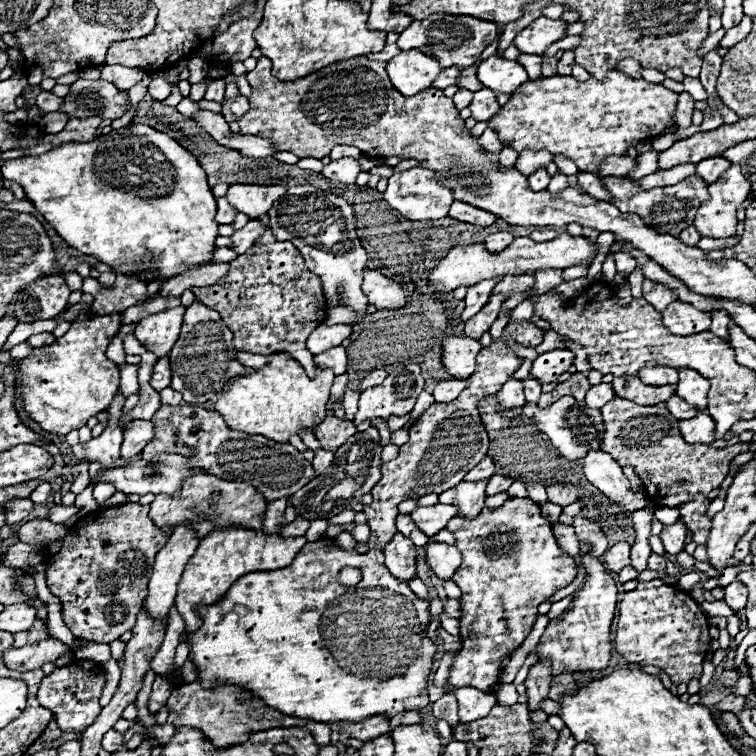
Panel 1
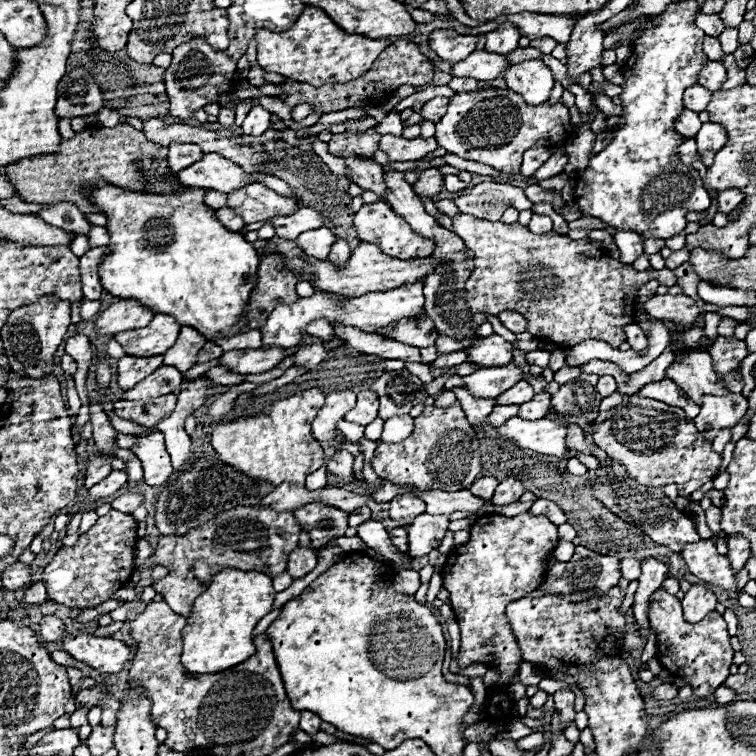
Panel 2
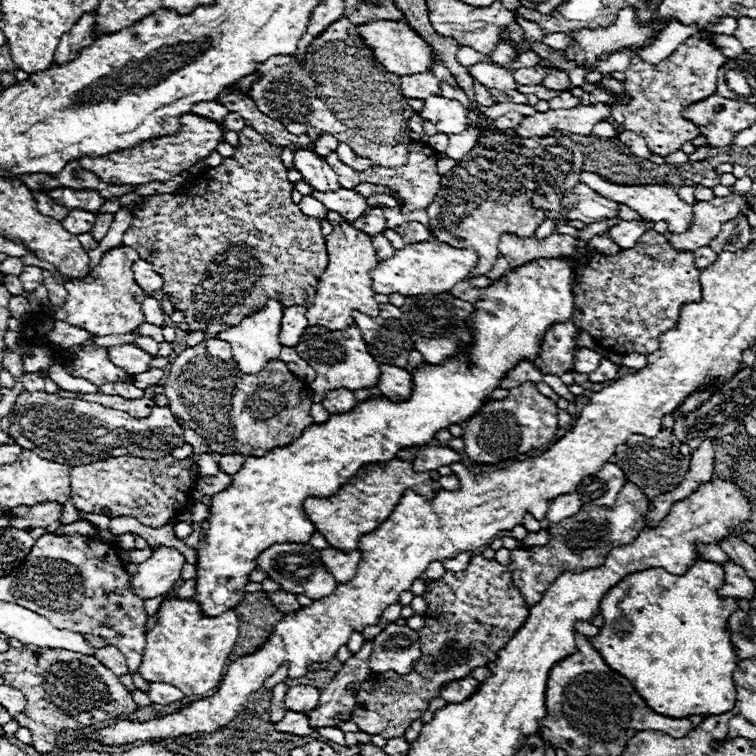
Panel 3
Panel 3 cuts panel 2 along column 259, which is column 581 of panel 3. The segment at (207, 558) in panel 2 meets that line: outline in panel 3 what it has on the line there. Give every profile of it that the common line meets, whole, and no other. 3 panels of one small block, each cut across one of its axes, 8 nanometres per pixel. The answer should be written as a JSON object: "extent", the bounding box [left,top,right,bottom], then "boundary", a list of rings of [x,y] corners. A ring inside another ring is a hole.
{"extent":[510,484,650,606],"boundary":[[[624,484],[614,506],[582,506],[580,512],[570,516],[568,520],[550,524],[550,542],[546,546],[526,548],[530,560],[518,560],[518,550],[510,554],[510,572],[514,584],[520,588],[528,606],[540,602],[548,586],[562,572],[584,572],[588,568],[596,568],[604,564],[608,552],[614,546],[630,544],[646,526],[650,500],[642,496],[642,490],[634,484]]]}

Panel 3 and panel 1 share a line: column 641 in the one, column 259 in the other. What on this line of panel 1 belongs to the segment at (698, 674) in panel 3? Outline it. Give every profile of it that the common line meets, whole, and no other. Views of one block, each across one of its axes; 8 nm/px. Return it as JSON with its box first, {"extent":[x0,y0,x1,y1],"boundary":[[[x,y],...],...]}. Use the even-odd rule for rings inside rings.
{"extent":[184,538,436,722],"boundary":[[[322,538],[316,542],[308,542],[302,552],[298,552],[298,556],[294,558],[294,562],[282,570],[274,570],[274,572],[250,572],[242,578],[238,578],[234,582],[234,586],[230,588],[230,592],[214,606],[200,606],[198,608],[204,626],[192,634],[184,634],[184,640],[190,642],[190,658],[194,660],[196,668],[198,668],[198,676],[202,678],[202,686],[210,686],[212,682],[220,680],[220,682],[232,682],[232,684],[240,684],[248,690],[252,690],[254,694],[258,692],[258,696],[270,704],[272,708],[278,708],[280,712],[286,712],[286,716],[294,716],[294,718],[310,718],[314,722],[358,722],[364,720],[366,716],[396,716],[398,712],[408,712],[408,710],[422,710],[424,706],[428,706],[428,674],[430,674],[430,666],[432,666],[432,658],[436,654],[436,642],[426,634],[428,624],[430,624],[430,608],[428,608],[428,600],[420,600],[406,582],[398,580],[396,576],[392,576],[388,572],[388,568],[384,566],[384,552],[382,550],[370,550],[368,554],[356,554],[356,552],[344,552],[340,548],[334,546],[332,540]],[[344,566],[356,566],[362,570],[362,580],[356,586],[340,586],[338,584],[338,572]],[[328,614],[328,644],[332,644],[332,652],[326,646],[324,634],[322,634],[322,618]]]}

